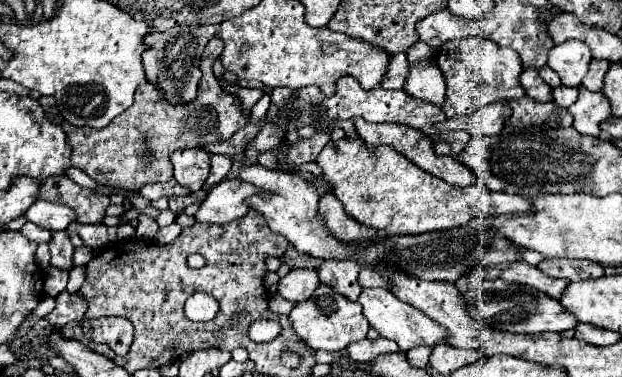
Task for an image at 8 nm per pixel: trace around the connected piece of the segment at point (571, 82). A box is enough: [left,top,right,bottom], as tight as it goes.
[548,41,592,87]

